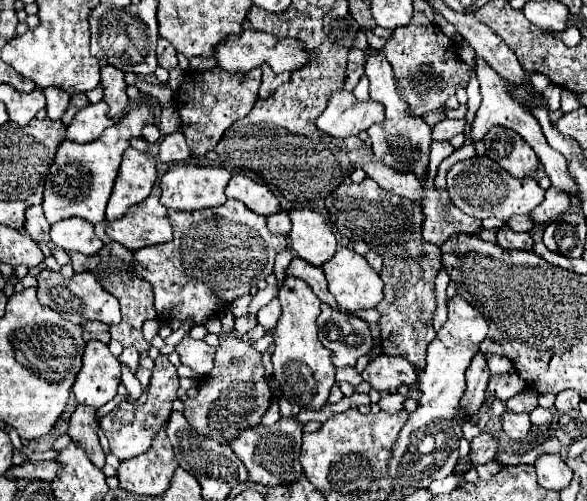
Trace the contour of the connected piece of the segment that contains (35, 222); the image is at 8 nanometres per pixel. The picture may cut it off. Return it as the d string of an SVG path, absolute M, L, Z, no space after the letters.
M33 206L25 210L25 228L23 228L35 242L41 244L41 206Z

